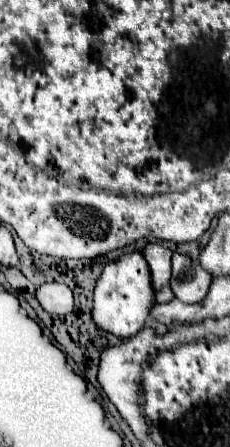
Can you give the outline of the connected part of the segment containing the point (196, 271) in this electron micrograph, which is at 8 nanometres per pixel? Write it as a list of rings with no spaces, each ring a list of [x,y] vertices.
[[[174,252],[170,288],[180,302],[196,304],[204,300],[210,284],[212,284],[212,276],[198,262],[190,260],[184,254]]]

